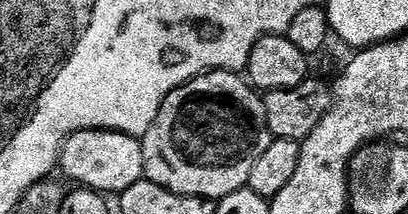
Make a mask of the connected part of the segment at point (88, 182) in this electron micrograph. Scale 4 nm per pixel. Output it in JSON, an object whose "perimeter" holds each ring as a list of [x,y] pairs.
{"perimeter":[[[86,129],[67,137],[67,142],[59,153],[58,168],[76,186],[94,189],[104,195],[124,193],[133,183],[144,180],[143,142],[128,133],[118,133],[115,129]]]}

